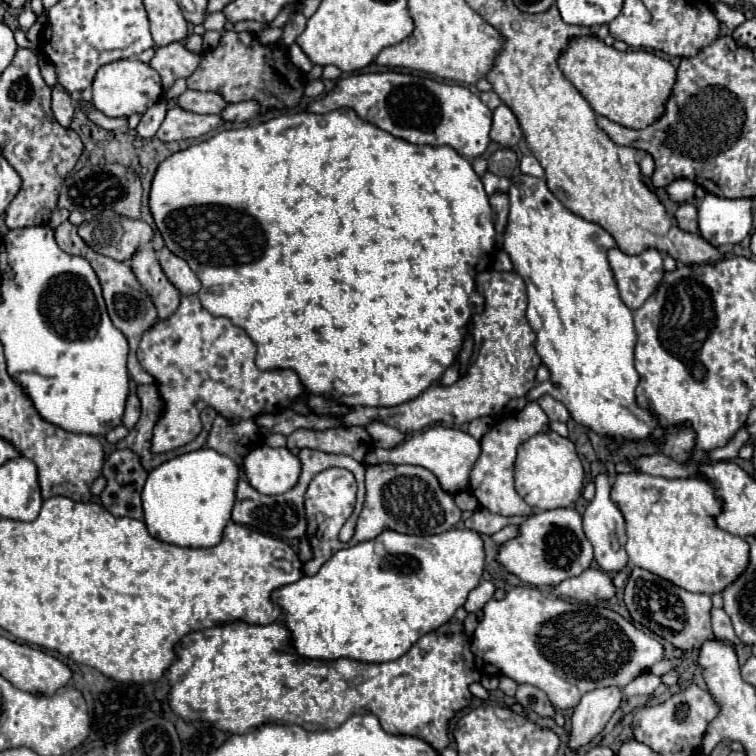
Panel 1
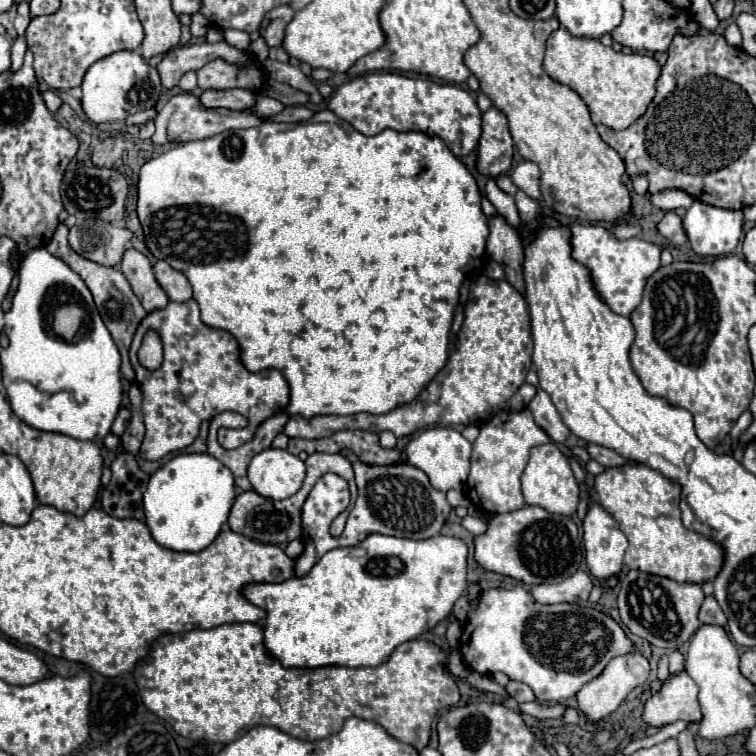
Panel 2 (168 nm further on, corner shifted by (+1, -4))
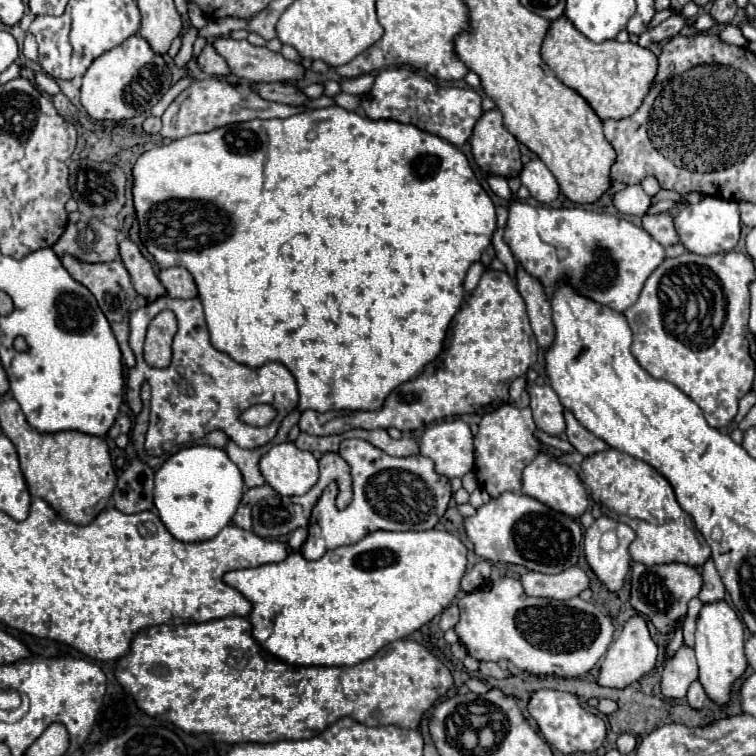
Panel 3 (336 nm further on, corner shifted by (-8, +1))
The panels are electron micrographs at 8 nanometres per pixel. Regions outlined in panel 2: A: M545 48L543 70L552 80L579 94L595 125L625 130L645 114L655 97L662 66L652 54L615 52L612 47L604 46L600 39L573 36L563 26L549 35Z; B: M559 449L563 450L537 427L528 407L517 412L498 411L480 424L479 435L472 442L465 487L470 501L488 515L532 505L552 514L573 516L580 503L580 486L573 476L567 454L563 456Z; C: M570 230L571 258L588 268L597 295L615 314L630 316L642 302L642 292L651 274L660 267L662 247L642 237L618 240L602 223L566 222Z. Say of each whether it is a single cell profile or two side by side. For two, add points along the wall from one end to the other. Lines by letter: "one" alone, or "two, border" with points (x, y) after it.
A: one
B: two, border (550, 441), (536, 445), (529, 452), (526, 465), (520, 474), (520, 491), (525, 504)
C: one

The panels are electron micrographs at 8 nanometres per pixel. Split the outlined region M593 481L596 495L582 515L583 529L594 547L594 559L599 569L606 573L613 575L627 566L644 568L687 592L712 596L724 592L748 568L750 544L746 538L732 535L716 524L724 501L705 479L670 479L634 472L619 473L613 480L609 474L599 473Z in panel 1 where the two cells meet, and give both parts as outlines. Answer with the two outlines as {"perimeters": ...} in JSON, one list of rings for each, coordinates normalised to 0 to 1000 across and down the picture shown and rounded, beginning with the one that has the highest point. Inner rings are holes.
{"perimeters":[[[[839,624],[819,626],[810,636],[810,663],[817,668],[827,685],[829,708],[827,728],[833,749],[852,751],[909,783],[937,788],[958,783],[989,751],[992,720],[987,712],[968,708],[947,693],[958,663],[933,634],[886,634]]],[[[792,626],[784,636],[788,642],[787,656],[776,668],[770,681],[771,700],[775,710],[786,724],[786,739],[792,750],[802,758],[815,759],[833,749],[833,742],[827,728],[829,716],[827,685],[817,668],[810,663],[808,648],[811,636],[803,626]]]]}

